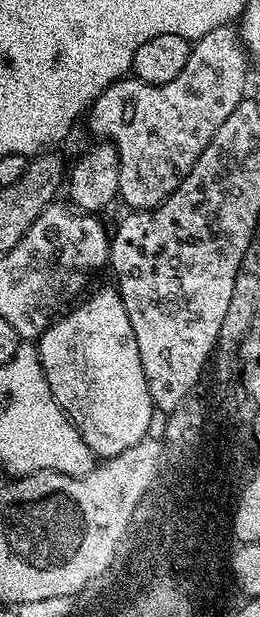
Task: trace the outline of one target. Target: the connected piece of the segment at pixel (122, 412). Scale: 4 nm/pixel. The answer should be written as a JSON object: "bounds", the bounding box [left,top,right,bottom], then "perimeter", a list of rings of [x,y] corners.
{"bounds":[36,285,156,460],"perimeter":[[[113,285],[102,286],[91,298],[85,298],[77,303],[79,306],[75,310],[67,309],[61,317],[51,322],[41,338],[37,339],[36,345],[48,388],[58,402],[58,407],[77,426],[91,452],[105,460],[115,458],[151,433],[150,421],[156,415],[156,407],[148,392],[144,368],[140,364],[136,336],[117,289]]]}

